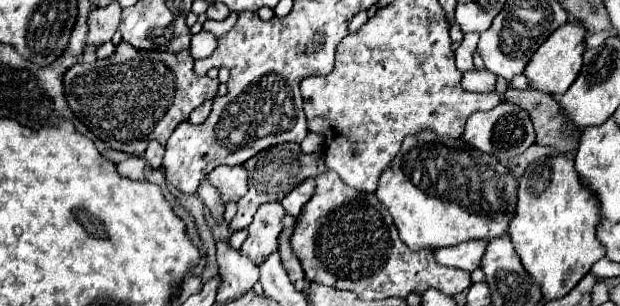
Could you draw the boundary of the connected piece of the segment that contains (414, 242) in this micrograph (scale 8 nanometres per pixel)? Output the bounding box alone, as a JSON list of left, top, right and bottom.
[377,130,519,272]

